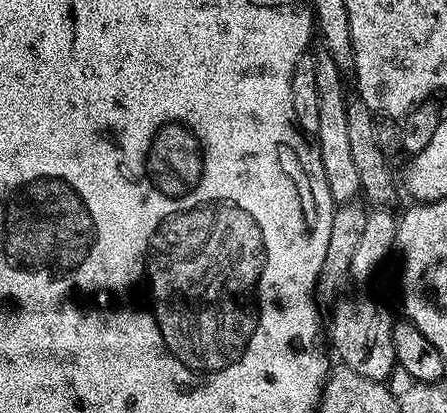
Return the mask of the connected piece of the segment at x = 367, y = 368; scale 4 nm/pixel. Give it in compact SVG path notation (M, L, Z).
M367 291L345 295L334 304L335 316L331 319L331 327L329 323L329 343L335 346L339 354L338 362L353 369L353 373L361 373L361 377L369 377L378 383L390 380L397 366L391 336L393 318L387 312L386 305Z

